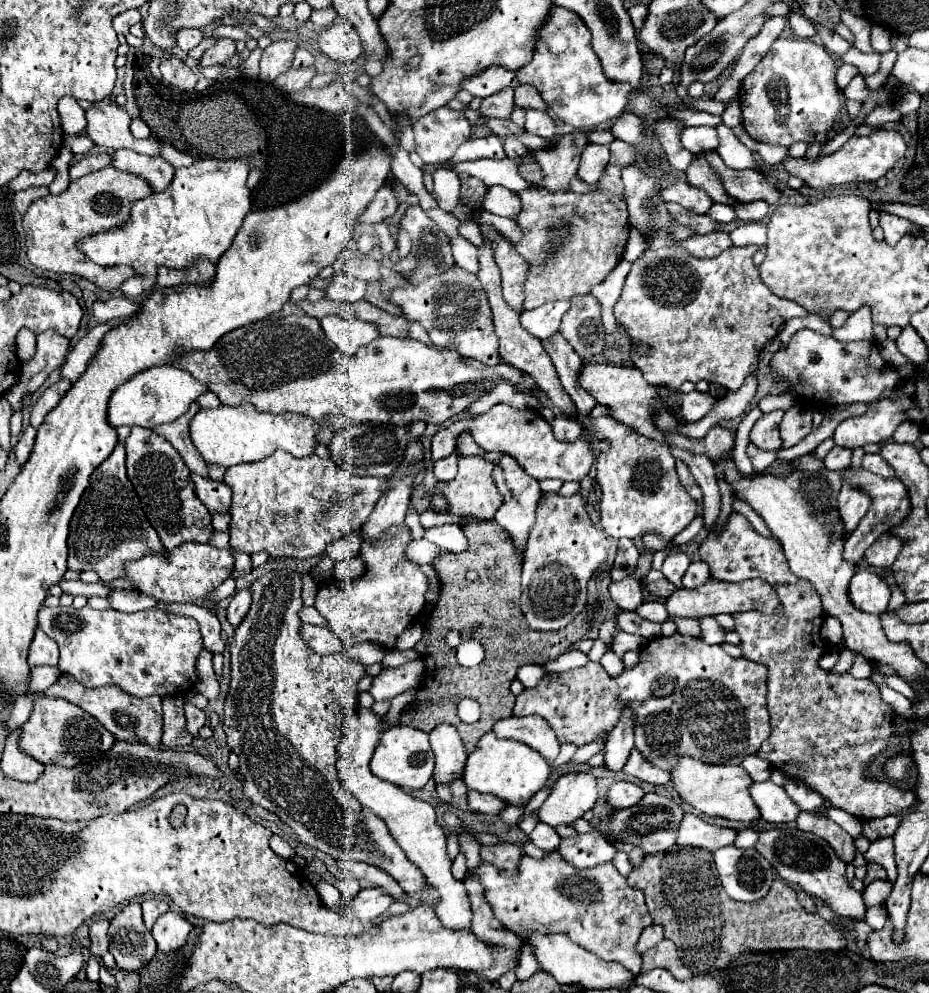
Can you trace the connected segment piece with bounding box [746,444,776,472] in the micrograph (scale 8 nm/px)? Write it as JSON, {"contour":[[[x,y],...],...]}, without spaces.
{"contour":[[[750,444],[746,452],[748,452],[748,458],[752,460],[752,464],[754,464],[754,468],[756,468],[758,472],[766,470],[766,468],[776,460],[776,452],[760,450],[760,448],[758,448],[758,446],[754,446],[754,444]]]}

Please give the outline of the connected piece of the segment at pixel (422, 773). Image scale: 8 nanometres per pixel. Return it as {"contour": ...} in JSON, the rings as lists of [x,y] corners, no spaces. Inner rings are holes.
{"contour":[[[402,724],[386,730],[380,738],[380,744],[376,746],[376,752],[370,762],[370,770],[378,778],[388,780],[400,788],[408,788],[408,790],[424,788],[424,784],[432,778],[434,772],[434,754],[430,750],[428,734],[418,728],[402,726]]]}

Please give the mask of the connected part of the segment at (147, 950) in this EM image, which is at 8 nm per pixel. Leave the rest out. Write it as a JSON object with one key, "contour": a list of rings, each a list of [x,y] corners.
{"contour":[[[130,902],[110,922],[110,952],[122,970],[138,970],[156,954],[156,942],[142,922],[140,904]]]}

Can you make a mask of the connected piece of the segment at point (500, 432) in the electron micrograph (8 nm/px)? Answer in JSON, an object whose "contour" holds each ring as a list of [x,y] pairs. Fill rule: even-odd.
{"contour":[[[496,404],[492,406],[486,414],[480,418],[472,420],[461,420],[453,423],[450,427],[441,429],[431,443],[431,461],[436,461],[449,456],[455,448],[457,438],[462,432],[470,432],[474,440],[488,452],[506,452],[510,454],[532,478],[544,480],[544,478],[558,478],[558,480],[582,480],[588,476],[592,462],[594,462],[594,452],[600,450],[600,442],[586,440],[584,436],[578,436],[574,442],[560,442],[554,438],[550,424],[540,418],[540,410],[524,408],[516,410],[508,404]]]}

